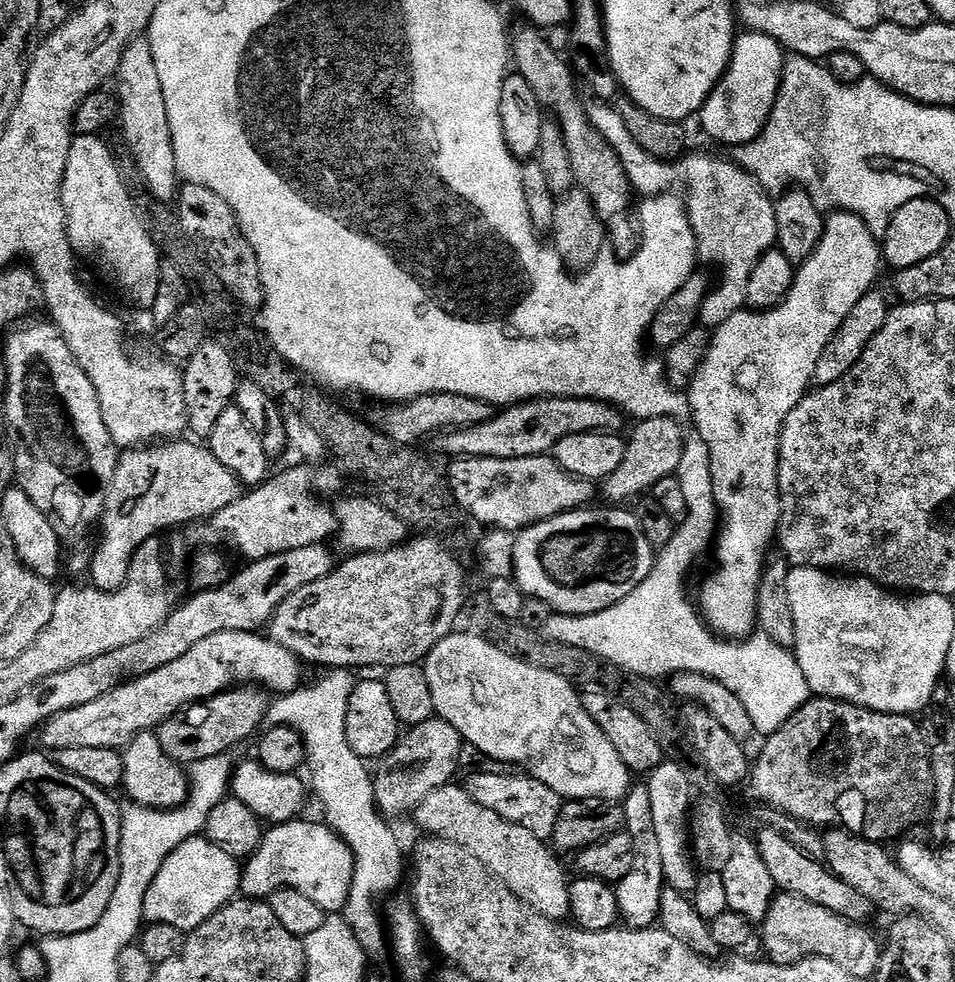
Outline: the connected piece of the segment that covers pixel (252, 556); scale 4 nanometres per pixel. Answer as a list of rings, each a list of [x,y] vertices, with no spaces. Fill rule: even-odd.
[[[307,462],[301,463],[300,466],[301,468],[288,468],[285,472],[278,473],[277,476],[275,473],[263,484],[245,491],[234,502],[230,502],[226,510],[218,510],[218,514],[210,517],[206,524],[206,527],[212,531],[213,538],[229,544],[234,551],[241,552],[245,556],[243,559],[248,562],[270,558],[274,554],[286,554],[286,550],[299,550],[301,546],[325,543],[329,539],[328,534],[331,530],[333,533],[337,525],[336,513],[316,497],[316,492],[338,491],[341,473],[331,472],[330,469],[324,468],[325,466],[313,466]]]

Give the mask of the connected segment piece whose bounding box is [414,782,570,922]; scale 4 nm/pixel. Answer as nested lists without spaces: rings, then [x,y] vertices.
[[[456,782],[447,784],[422,798],[414,813],[417,826],[429,837],[454,842],[470,850],[478,862],[485,864],[517,898],[538,914],[551,920],[567,921],[570,916],[570,876],[560,865],[561,857],[545,841],[534,838],[530,830],[474,802],[467,787],[460,785],[459,788],[458,785]]]

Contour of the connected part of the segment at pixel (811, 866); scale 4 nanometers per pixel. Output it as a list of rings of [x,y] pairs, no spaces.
[[[761,827],[760,833],[754,836],[758,846],[758,854],[762,854],[762,862],[766,862],[766,870],[770,870],[770,878],[774,878],[780,892],[789,892],[795,896],[806,898],[806,902],[815,902],[817,906],[826,906],[826,910],[834,910],[834,914],[845,916],[848,920],[867,921],[867,916],[874,912],[872,903],[854,886],[842,882],[827,863],[821,862],[793,843],[791,839],[778,829]]]

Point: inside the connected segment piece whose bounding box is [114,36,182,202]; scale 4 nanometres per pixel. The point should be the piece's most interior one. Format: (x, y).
(143, 118)

